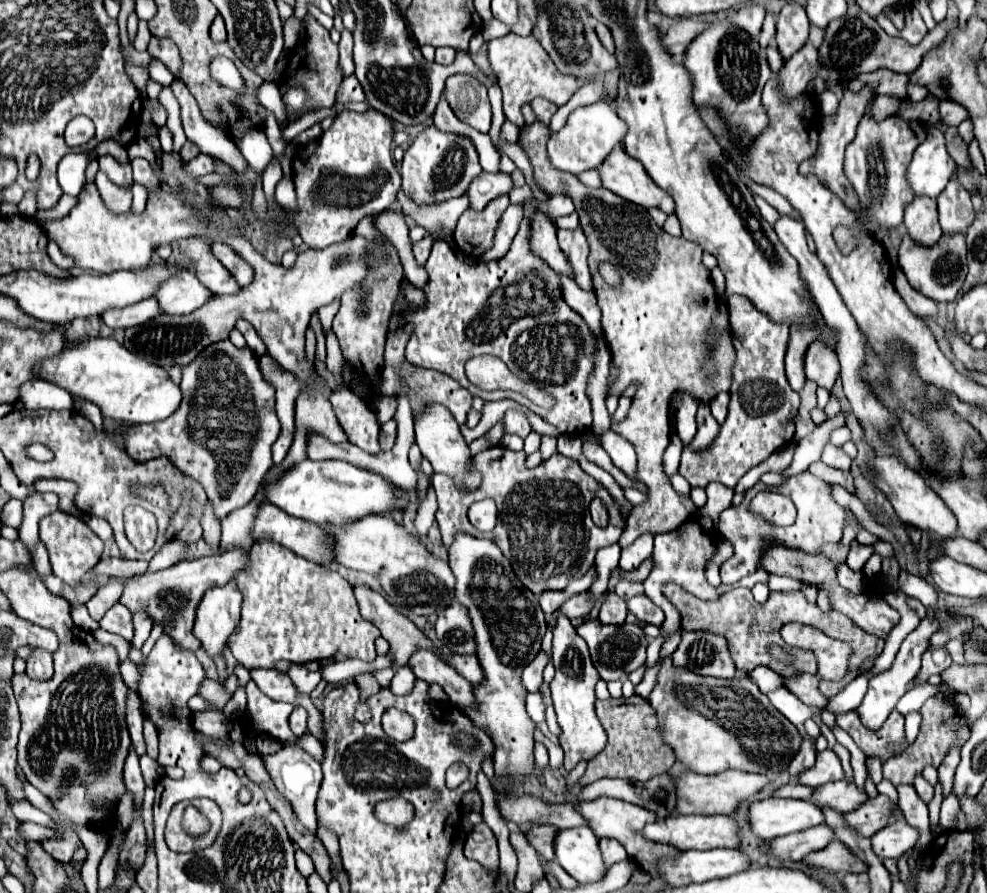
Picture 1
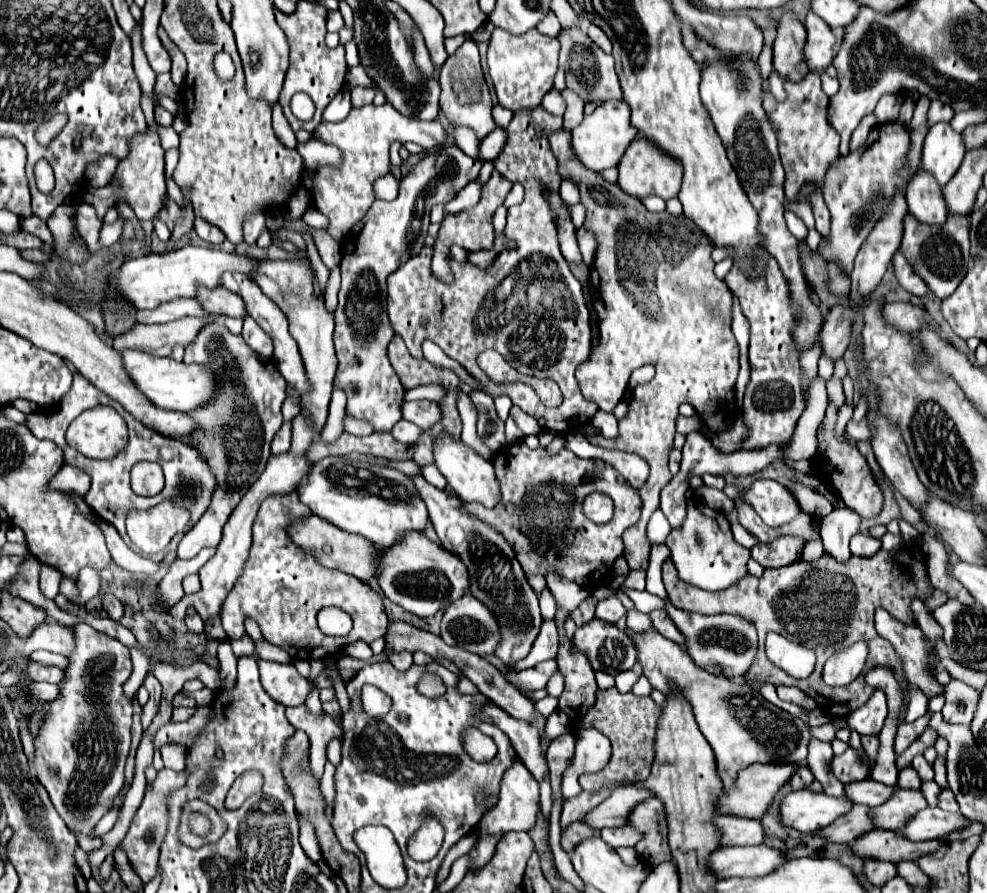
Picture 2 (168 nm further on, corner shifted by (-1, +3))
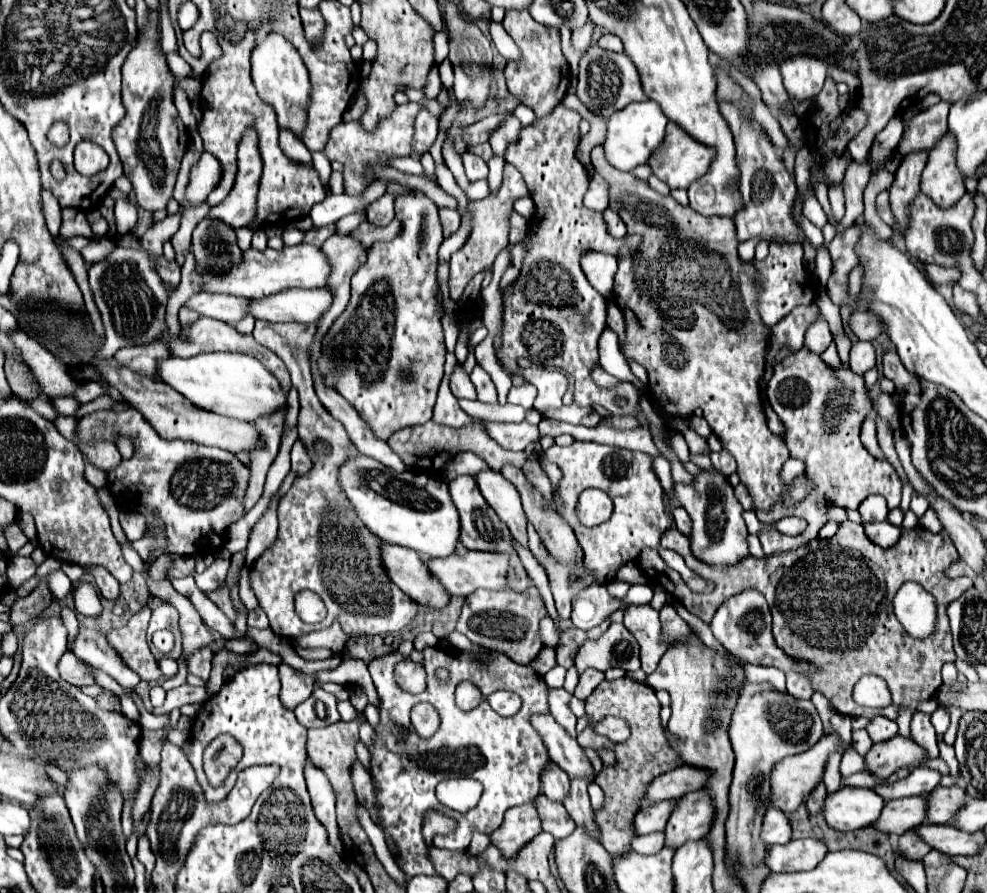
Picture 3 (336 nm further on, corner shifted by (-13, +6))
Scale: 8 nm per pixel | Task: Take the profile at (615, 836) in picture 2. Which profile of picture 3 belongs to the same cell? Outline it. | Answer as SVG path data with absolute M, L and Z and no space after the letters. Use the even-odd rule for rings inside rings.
M667 800L667 802L655 802L655 806L647 810L639 810L635 816L635 830L639 836L651 834L651 832L661 832L665 830L667 818L671 816L671 806L675 806L679 800Z

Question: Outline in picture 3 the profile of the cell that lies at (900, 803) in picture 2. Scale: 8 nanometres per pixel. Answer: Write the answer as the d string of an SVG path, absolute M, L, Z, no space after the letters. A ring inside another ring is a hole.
M937 786L927 794L927 820L933 824L949 824L951 818L955 818L955 810L965 806L967 796L969 794L961 786Z

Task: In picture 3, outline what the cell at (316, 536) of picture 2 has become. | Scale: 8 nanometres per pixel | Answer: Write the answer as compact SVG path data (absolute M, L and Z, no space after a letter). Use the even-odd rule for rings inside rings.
M383 544L381 558L389 578L415 602L431 608L445 608L449 604L451 594L447 594L447 590L443 590L443 586L431 578L427 564L415 550Z

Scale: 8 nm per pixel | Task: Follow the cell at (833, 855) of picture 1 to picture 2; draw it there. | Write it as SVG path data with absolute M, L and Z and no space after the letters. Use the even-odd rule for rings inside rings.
M873 829L869 833L859 835L853 843L851 849L859 853L863 859L881 859L881 861L917 861L919 857L933 853L941 841L923 841L923 843L911 843L903 839L895 831L885 831L885 829Z

